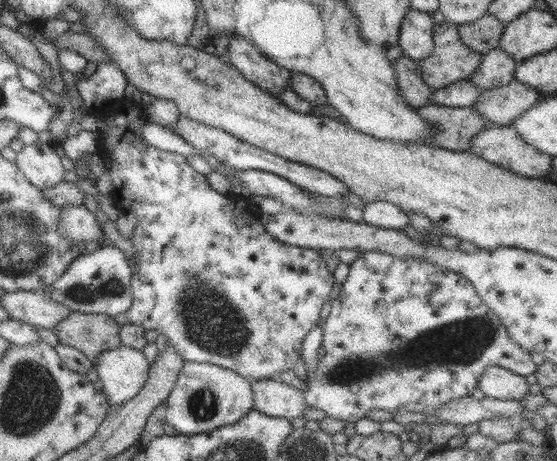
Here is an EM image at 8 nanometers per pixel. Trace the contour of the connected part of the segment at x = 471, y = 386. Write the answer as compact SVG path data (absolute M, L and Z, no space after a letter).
M379 250L359 252L357 260L349 264L347 279L342 284L337 298L333 299L331 306L331 311L325 323L322 324L322 345L325 348L325 355L321 356L314 370L307 373L307 378L304 379L304 386L306 388L301 392L307 407L321 410L327 413L328 417L343 420L345 423L357 423L360 419L366 418L367 412L375 408L381 408L391 413L403 409L407 412L421 413L426 416L436 415L438 410L440 410L440 406L446 404L449 400L472 395L475 389L478 388L477 384L485 371L485 367L489 365L501 366L523 377L533 375L537 371L538 366L531 359L530 352L523 350L517 342L511 340L511 336L507 332L507 326L483 302L482 298L477 294L477 290L475 290L475 287L467 278L462 274L453 272L453 270L429 264L429 262L425 262L421 258L405 260L405 258L397 258L393 254L379 252Z

